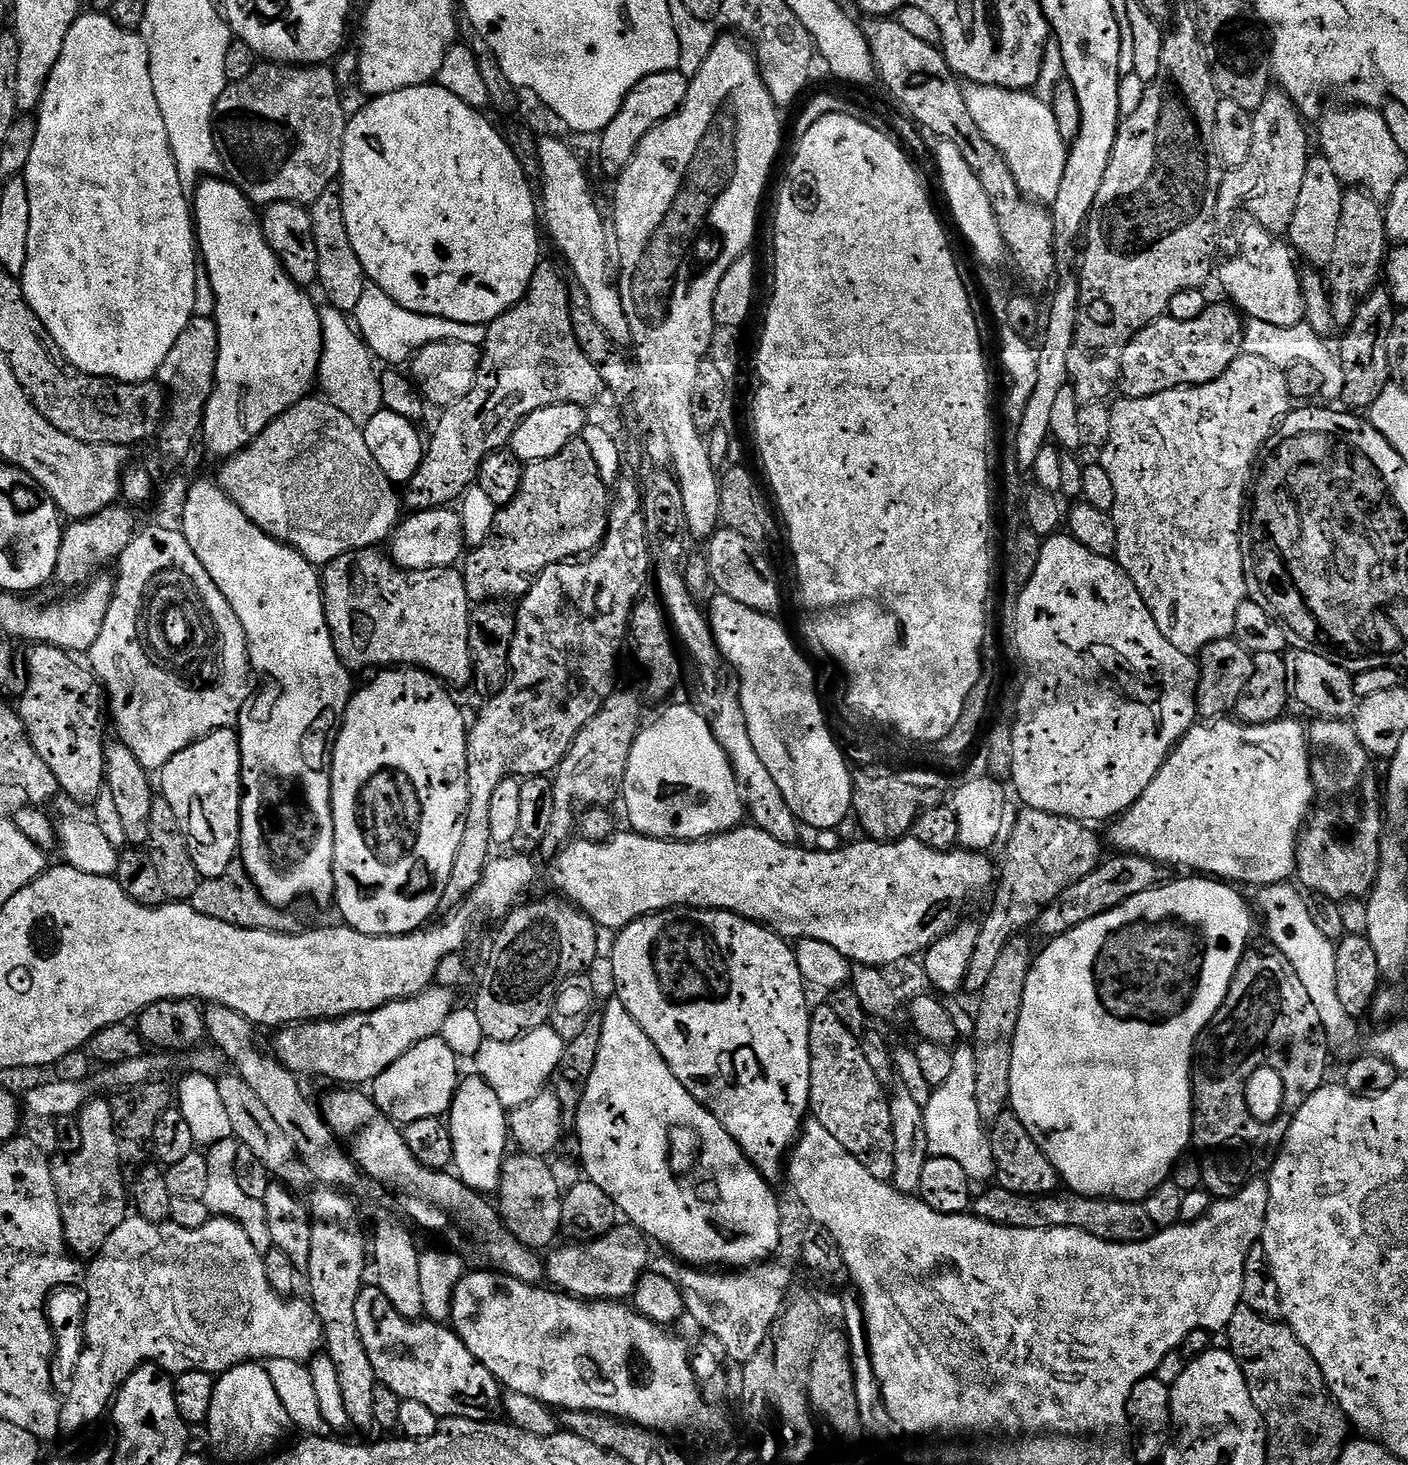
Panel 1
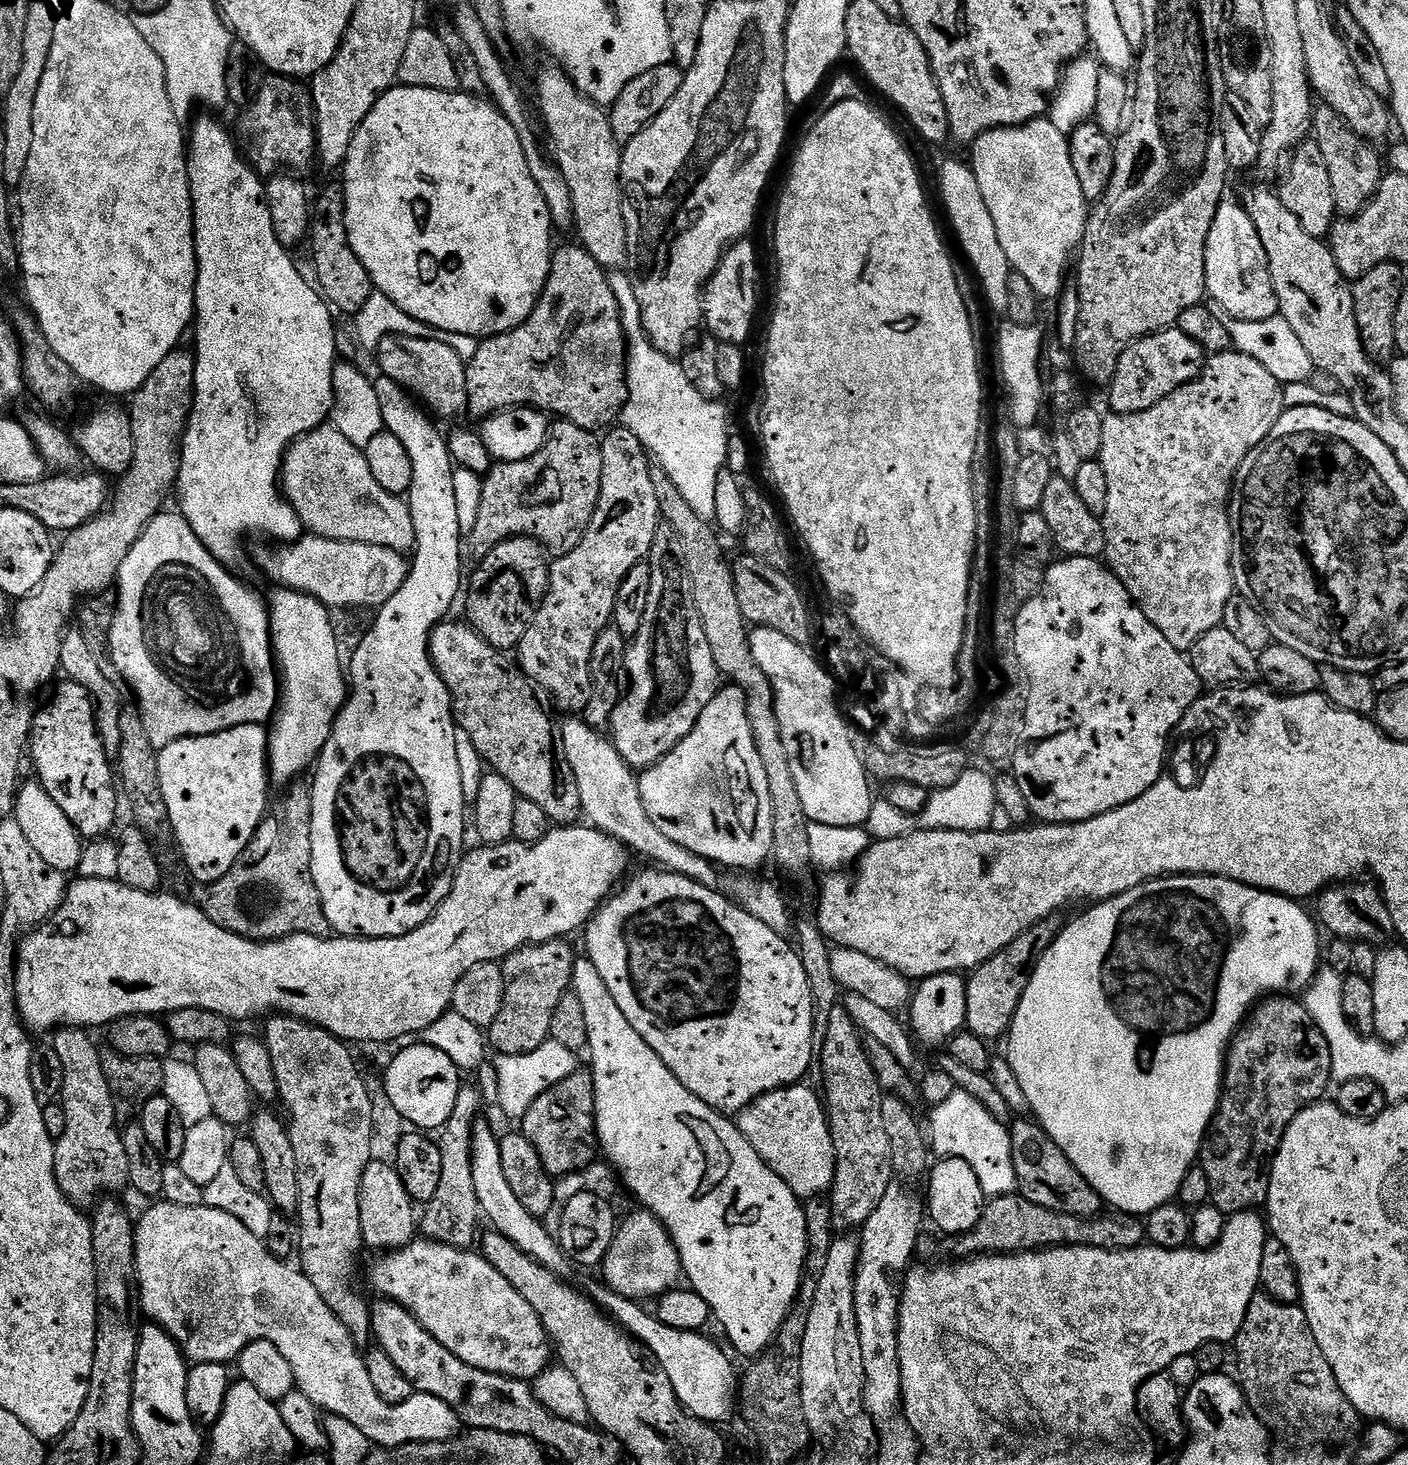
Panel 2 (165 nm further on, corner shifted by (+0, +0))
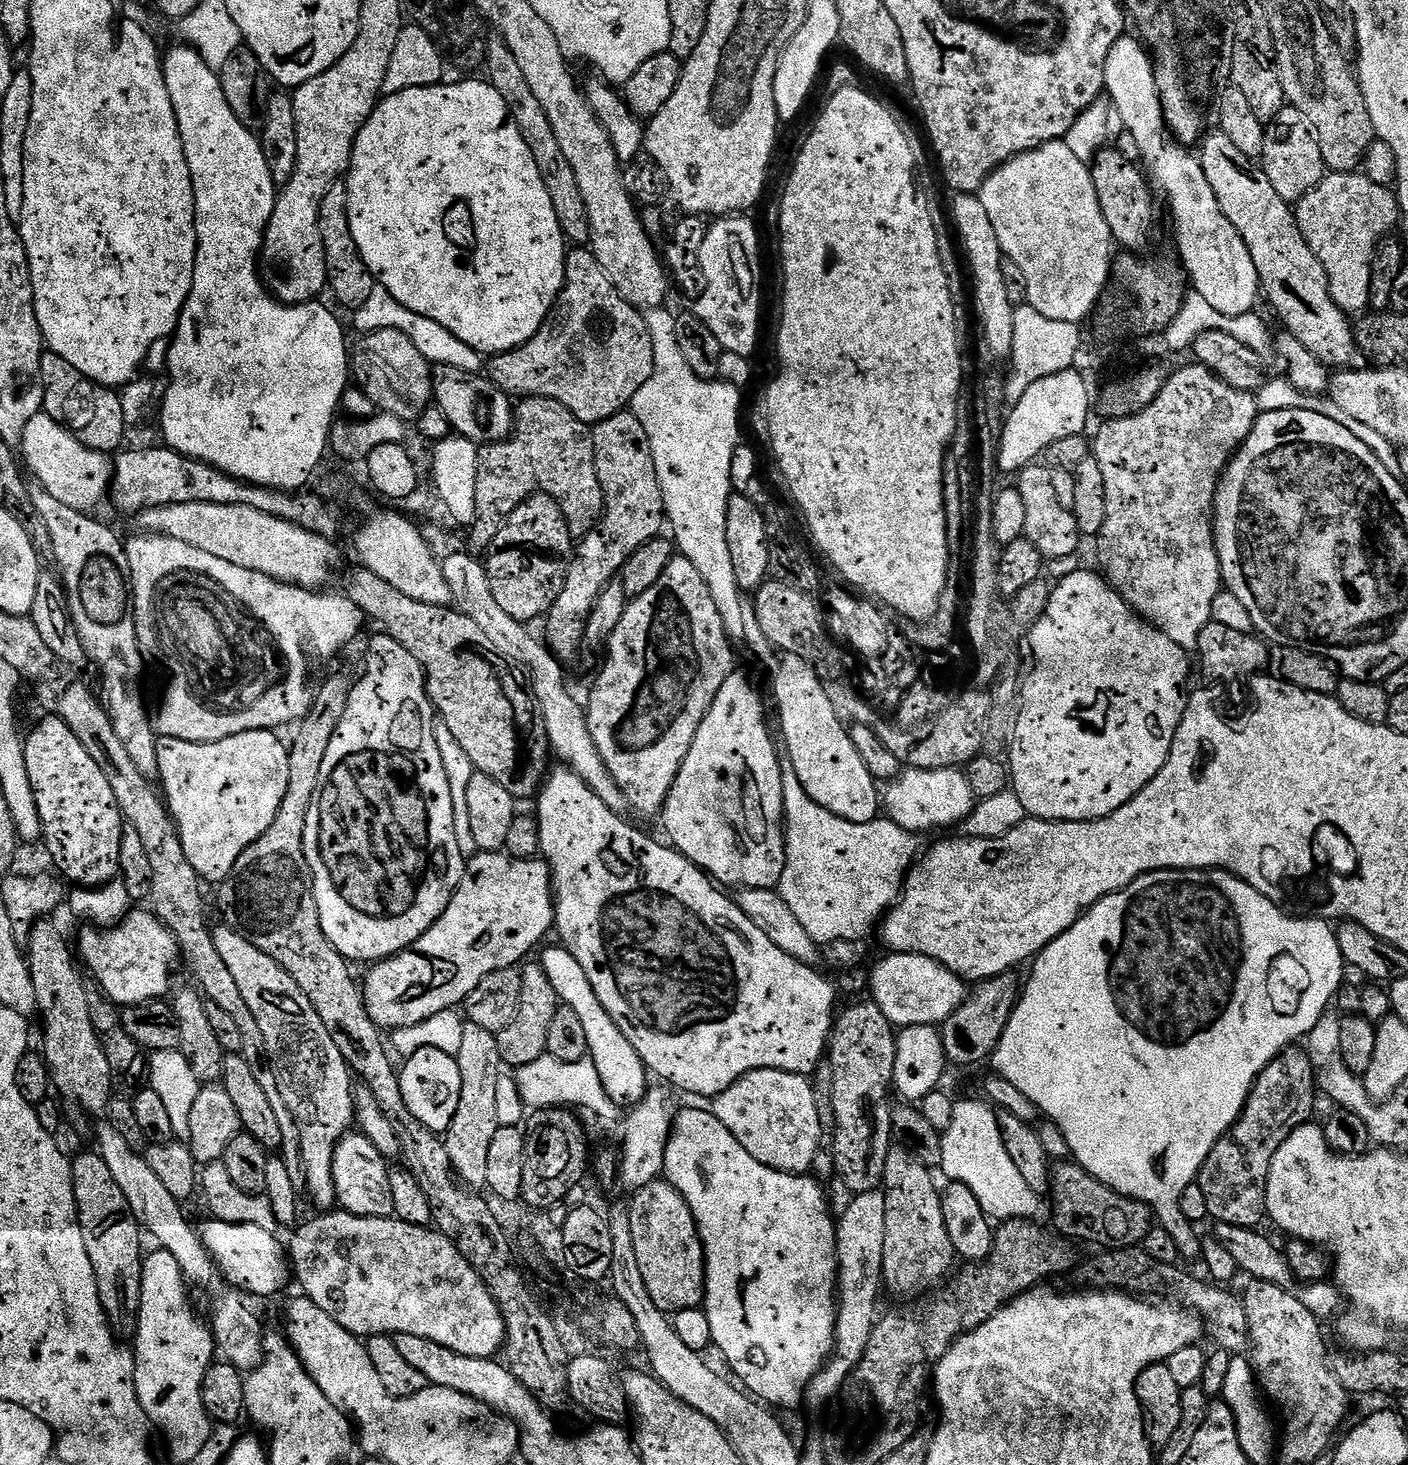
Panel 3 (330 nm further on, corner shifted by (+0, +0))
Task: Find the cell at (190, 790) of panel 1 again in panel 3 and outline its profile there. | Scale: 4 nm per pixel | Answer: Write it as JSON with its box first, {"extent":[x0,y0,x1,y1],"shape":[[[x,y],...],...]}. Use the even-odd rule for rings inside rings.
{"extent":[157,728,290,886],"shape":[[[263,728],[205,744],[169,736],[157,739],[160,771],[158,784],[168,805],[168,812],[182,838],[182,850],[186,850],[186,858],[190,858],[190,866],[194,866],[201,881],[208,883],[209,880],[213,886],[219,885],[232,873],[234,862],[238,862],[240,855],[251,844],[258,842],[266,830],[270,830],[270,822],[274,822],[290,782],[289,745],[285,741],[283,744],[276,736],[279,735],[275,731]]]}

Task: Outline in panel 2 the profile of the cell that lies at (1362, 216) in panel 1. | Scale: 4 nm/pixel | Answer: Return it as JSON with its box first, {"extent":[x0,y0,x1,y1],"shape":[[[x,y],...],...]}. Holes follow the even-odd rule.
{"extent":[1312,106,1386,217],"shape":[[[1320,106],[1312,113],[1312,132],[1322,158],[1330,169],[1330,183],[1334,189],[1334,202],[1341,217],[1356,216],[1380,190],[1380,181],[1386,175],[1382,156],[1375,152],[1373,145],[1363,140],[1332,108]]]}

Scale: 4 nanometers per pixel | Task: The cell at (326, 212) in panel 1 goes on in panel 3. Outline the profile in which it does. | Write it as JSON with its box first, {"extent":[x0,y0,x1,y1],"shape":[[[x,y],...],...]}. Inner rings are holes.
{"extent":[318,182,378,314],"shape":[[[338,182],[326,194],[326,198],[322,198],[322,206],[318,214],[318,230],[322,234],[322,246],[326,250],[327,291],[332,292],[333,298],[342,307],[349,308],[349,313],[354,314],[370,299],[370,290],[374,290],[378,285],[373,280],[366,262],[362,262],[362,254],[358,250],[358,246],[354,246],[354,234],[350,234],[350,218],[348,217],[348,189],[343,183]]]}

